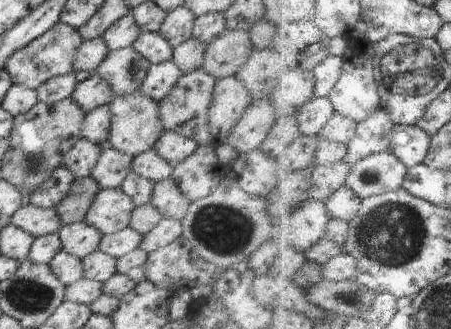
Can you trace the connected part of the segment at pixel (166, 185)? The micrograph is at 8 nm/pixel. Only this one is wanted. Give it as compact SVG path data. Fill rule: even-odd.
M172 178L154 183L150 205L161 212L165 218L181 221L191 201L179 190Z

